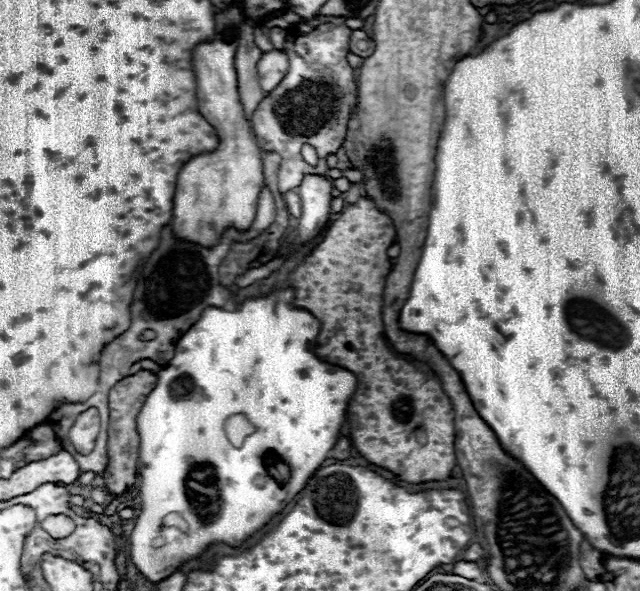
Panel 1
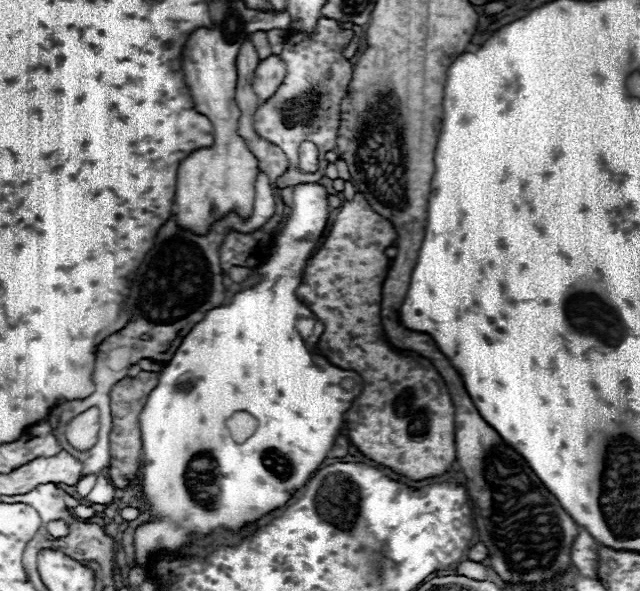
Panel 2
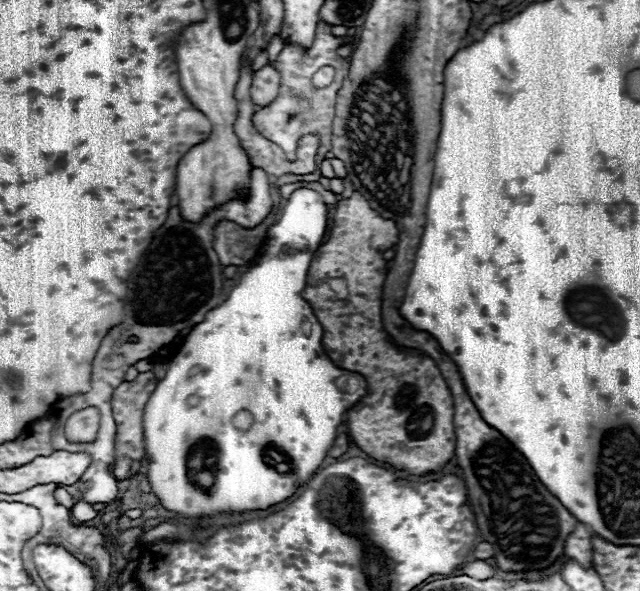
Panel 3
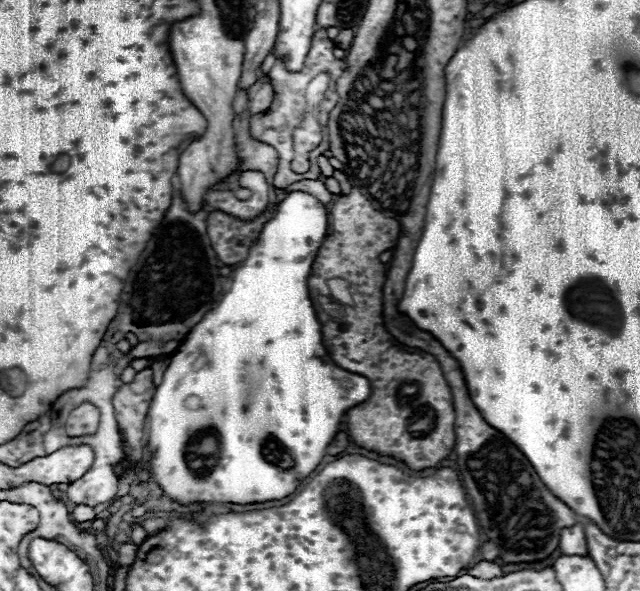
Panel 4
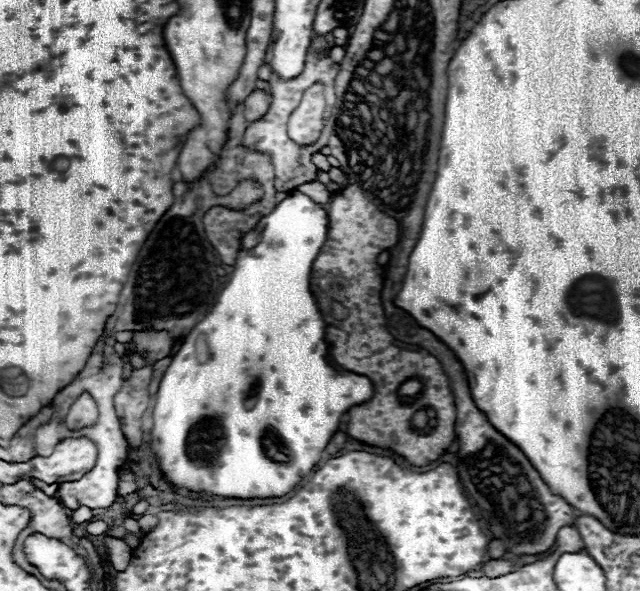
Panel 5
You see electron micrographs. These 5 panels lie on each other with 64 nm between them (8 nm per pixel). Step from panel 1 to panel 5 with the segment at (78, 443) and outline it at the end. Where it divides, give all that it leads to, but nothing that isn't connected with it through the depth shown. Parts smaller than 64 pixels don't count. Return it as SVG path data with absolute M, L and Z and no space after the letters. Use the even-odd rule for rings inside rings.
M82 394L68 410L68 416L66 416L66 424L70 430L78 430L78 428L84 428L84 426L90 426L94 424L98 418L98 408L96 408L96 402L92 400L90 394Z

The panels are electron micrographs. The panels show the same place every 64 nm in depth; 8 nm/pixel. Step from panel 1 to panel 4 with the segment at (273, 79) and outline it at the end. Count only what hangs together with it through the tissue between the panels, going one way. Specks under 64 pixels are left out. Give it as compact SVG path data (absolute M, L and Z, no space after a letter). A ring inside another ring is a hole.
M264 76L262 80L258 80L258 82L248 90L248 112L250 112L250 116L268 110L268 106L272 104L272 98L274 98L272 84L270 84L268 78Z

